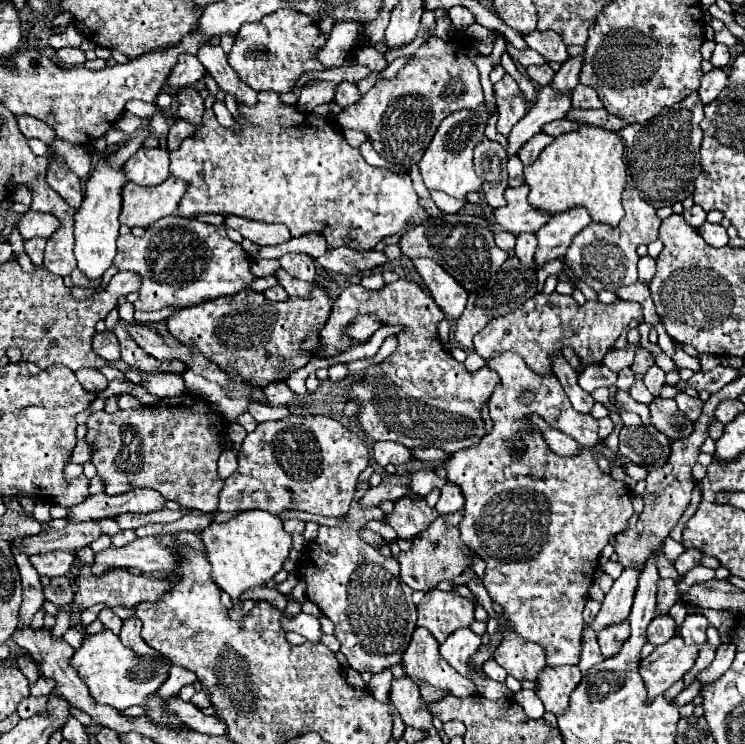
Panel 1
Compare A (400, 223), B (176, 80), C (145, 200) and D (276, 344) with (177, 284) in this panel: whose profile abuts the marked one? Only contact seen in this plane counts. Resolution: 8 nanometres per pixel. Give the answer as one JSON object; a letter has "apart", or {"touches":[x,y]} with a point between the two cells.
{"A":{"touches":[184,216]},"B":"apart","C":{"touches":[159,219]},"D":{"touches":[212,299]}}

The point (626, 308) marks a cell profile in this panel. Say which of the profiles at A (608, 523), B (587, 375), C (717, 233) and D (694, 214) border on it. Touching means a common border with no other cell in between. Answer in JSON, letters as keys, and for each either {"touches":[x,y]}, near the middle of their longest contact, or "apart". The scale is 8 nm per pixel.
{"A":{"touches":[522,359]},"B":{"touches":[592,364]},"C":"apart","D":"apart"}

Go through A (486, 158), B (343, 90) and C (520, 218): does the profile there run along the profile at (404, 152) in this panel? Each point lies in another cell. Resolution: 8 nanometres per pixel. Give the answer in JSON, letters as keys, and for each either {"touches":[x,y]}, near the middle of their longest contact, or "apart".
{"A":"apart","B":{"touches":[354,102]},"C":"apart"}

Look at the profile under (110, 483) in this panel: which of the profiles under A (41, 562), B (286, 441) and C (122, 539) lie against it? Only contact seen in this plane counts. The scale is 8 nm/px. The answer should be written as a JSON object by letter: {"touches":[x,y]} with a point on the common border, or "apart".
{"A":"apart","B":{"touches":[218,494]},"C":"apart"}

